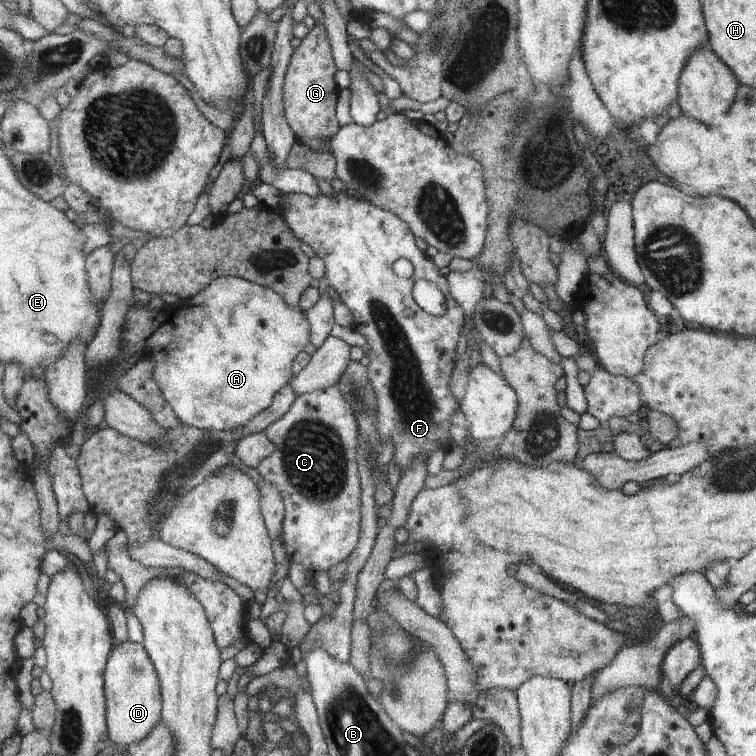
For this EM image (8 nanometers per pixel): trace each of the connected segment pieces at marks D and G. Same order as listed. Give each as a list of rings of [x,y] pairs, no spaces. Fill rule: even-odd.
[[[129,640],[116,645],[107,662],[108,741],[116,744],[136,744],[147,738],[162,721],[162,684],[147,650]]]
[[[316,21],[296,48],[284,77],[284,116],[295,134],[296,142],[304,144],[310,150],[328,151],[328,138],[334,137],[341,128],[334,112],[338,100],[338,90],[334,82],[337,66],[334,66],[335,60],[332,60],[334,51],[330,50],[330,43],[327,28]]]

